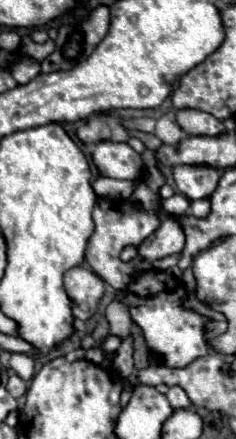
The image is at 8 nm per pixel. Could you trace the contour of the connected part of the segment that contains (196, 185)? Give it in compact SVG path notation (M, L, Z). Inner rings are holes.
M176 165L174 167L174 181L176 187L194 199L206 199L216 189L220 179L220 171L208 165Z

